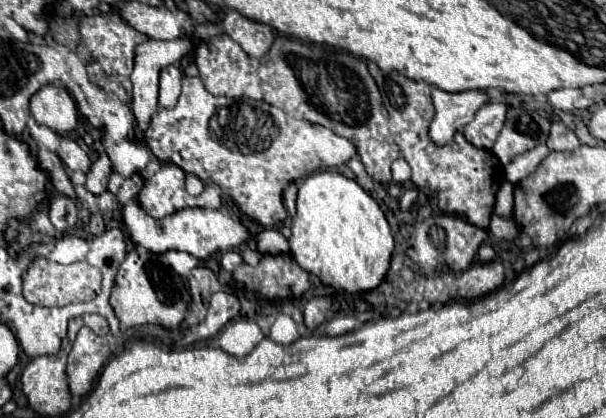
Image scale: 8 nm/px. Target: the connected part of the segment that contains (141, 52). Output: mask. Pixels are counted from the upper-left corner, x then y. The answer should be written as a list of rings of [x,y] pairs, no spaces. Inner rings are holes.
[[[187,37],[173,39],[173,41],[155,41],[147,39],[141,45],[135,47],[135,59],[133,59],[133,71],[131,71],[131,83],[133,83],[133,101],[131,101],[131,111],[137,119],[137,127],[145,131],[149,127],[149,119],[157,111],[157,85],[159,85],[159,69],[165,65],[171,65],[173,61],[179,61],[191,53],[191,41]]]

